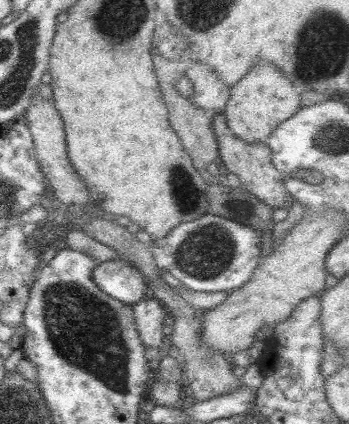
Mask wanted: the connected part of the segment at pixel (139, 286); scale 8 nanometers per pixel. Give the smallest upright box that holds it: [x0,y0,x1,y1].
[92,260,148,306]

